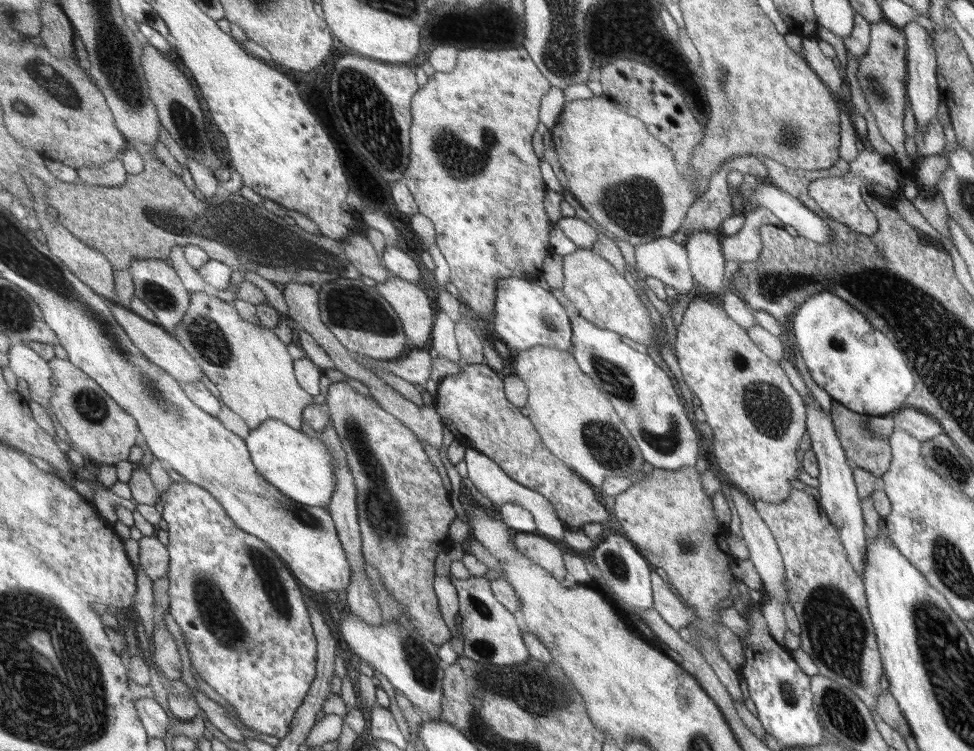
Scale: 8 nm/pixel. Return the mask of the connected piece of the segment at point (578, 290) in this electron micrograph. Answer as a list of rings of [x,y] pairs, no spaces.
[[[578,248],[564,257],[565,284],[562,288],[578,314],[590,320],[599,328],[606,328],[641,344],[651,344],[655,324],[637,292],[629,285],[618,268],[609,260],[587,248]]]

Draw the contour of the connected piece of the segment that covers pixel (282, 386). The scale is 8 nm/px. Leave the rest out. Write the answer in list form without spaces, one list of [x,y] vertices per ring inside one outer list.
[[[212,291],[191,293],[191,304],[186,315],[180,320],[173,335],[194,356],[194,359],[203,367],[209,381],[220,392],[221,400],[230,412],[235,412],[249,429],[258,429],[266,420],[279,419],[301,430],[304,410],[313,403],[326,402],[326,396],[315,398],[302,388],[296,376],[294,357],[291,356],[287,344],[273,332],[273,329],[264,325],[252,324],[239,316],[239,312],[230,302],[218,298]]]

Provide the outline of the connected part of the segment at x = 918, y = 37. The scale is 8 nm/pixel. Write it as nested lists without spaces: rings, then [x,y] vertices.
[[[909,21],[903,26],[903,32],[907,35],[907,101],[913,112],[917,131],[925,131],[929,121],[935,119],[935,112],[940,100],[936,75],[936,54],[932,38],[915,21]]]

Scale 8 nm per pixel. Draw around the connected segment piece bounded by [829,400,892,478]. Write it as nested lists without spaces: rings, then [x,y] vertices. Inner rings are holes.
[[[832,400],[829,412],[842,448],[846,449],[847,460],[873,476],[880,478],[885,474],[892,460],[889,440],[868,433],[865,429],[867,417],[842,404]]]

